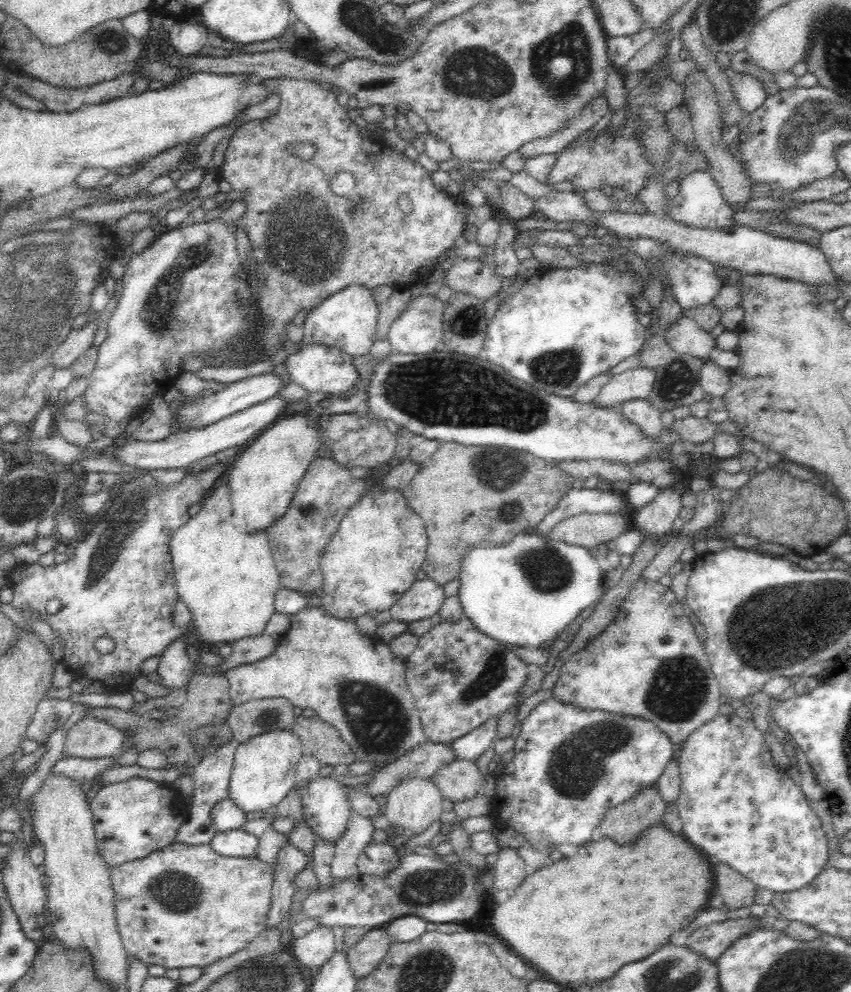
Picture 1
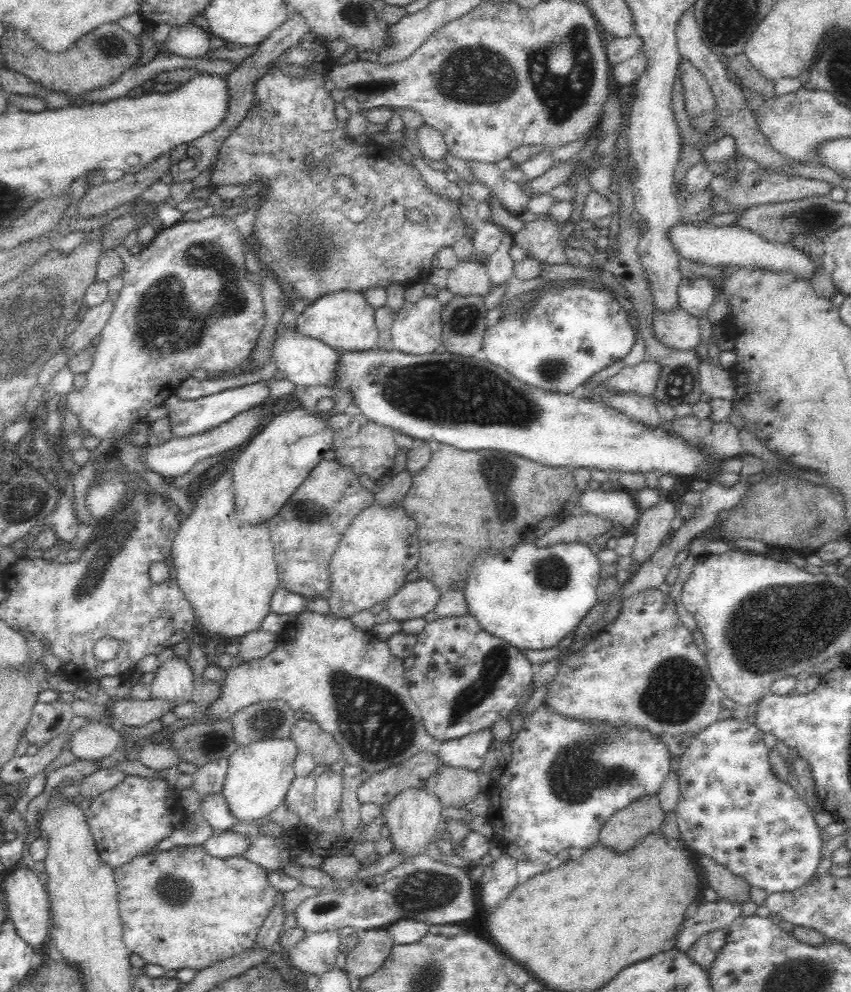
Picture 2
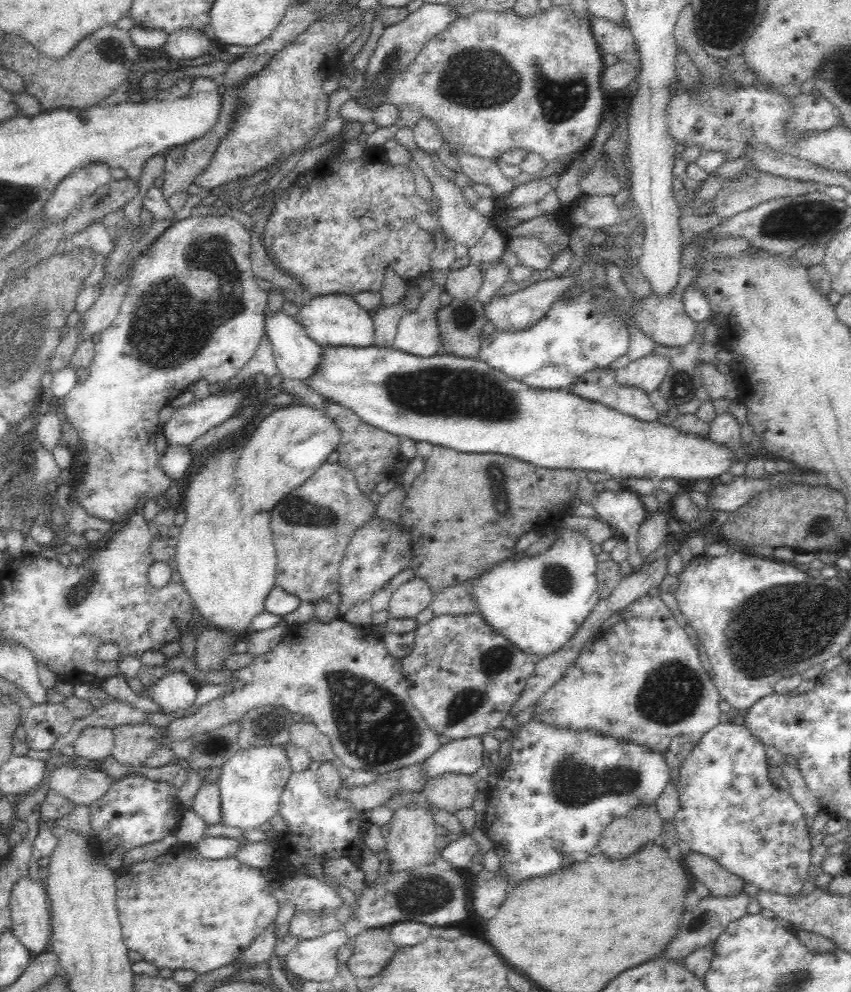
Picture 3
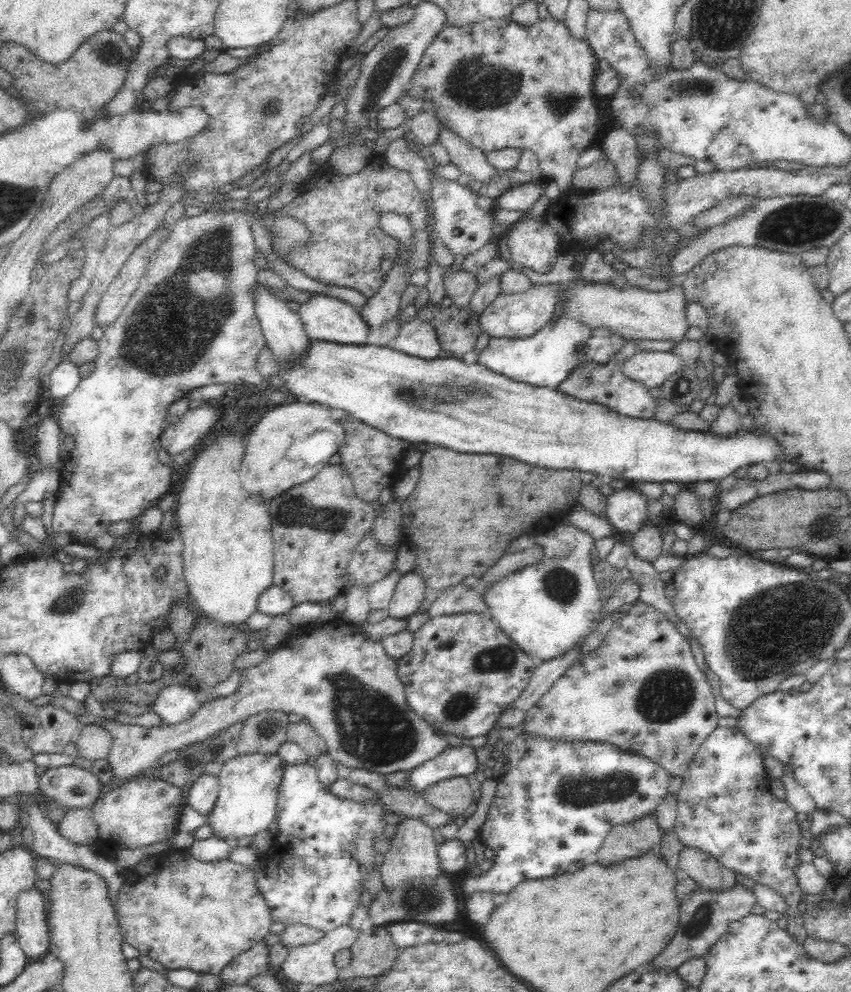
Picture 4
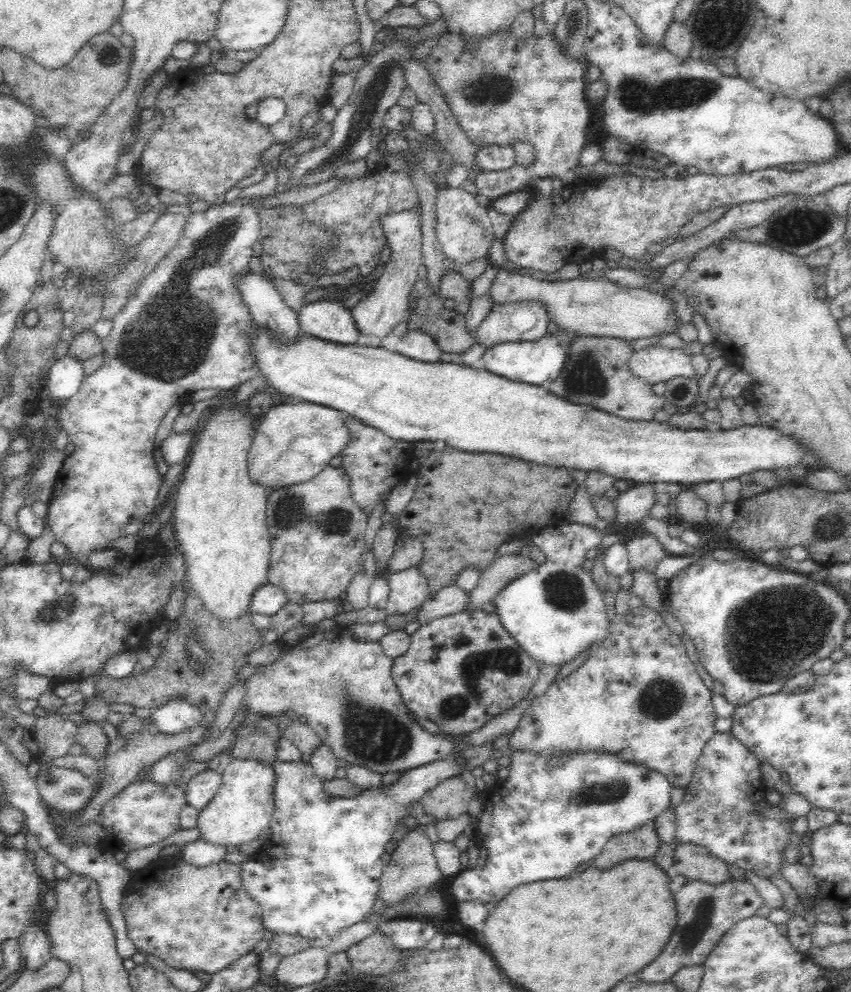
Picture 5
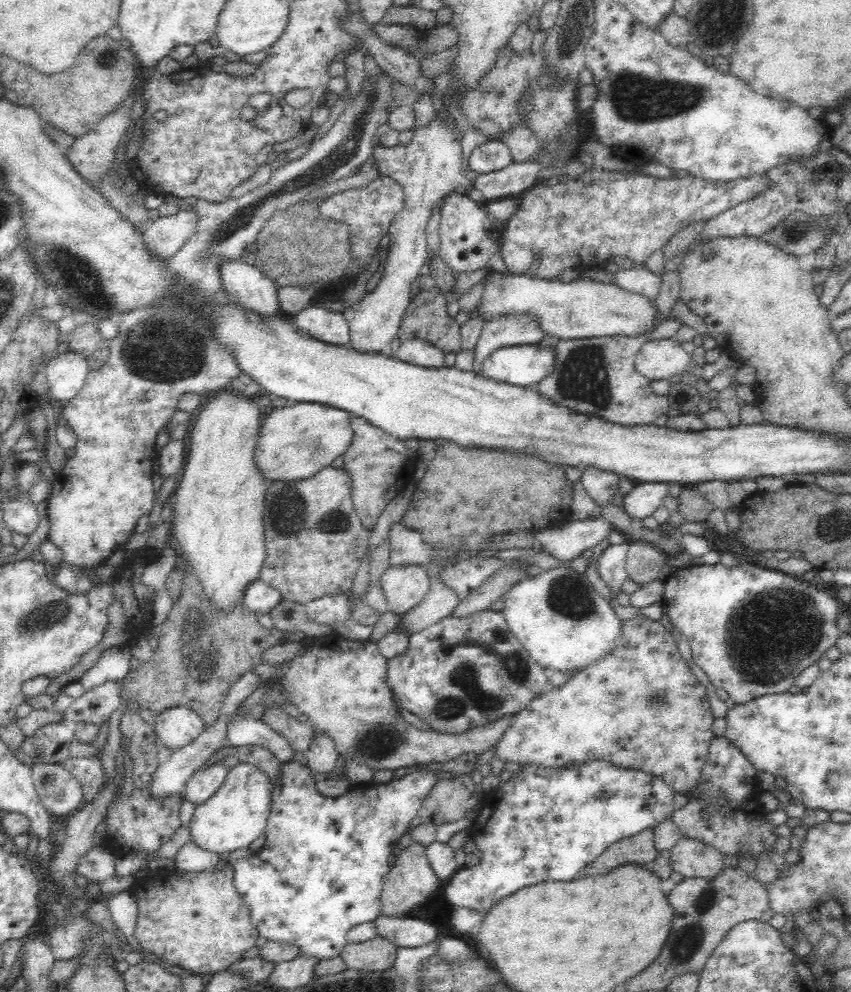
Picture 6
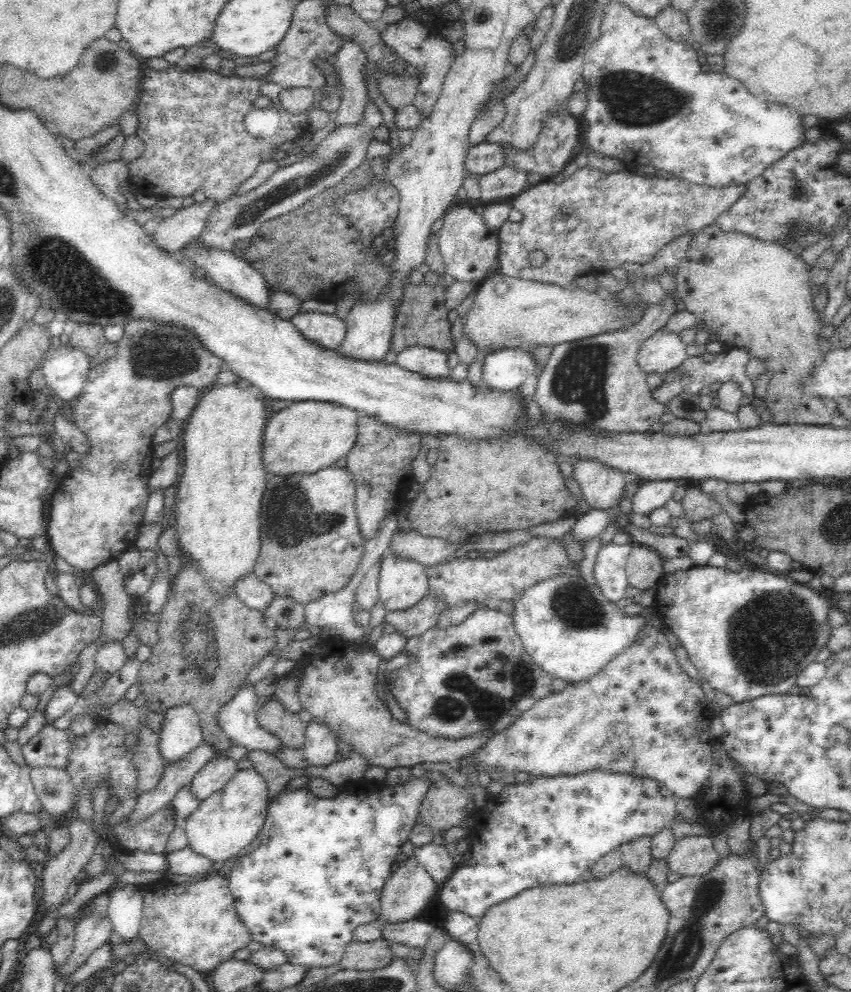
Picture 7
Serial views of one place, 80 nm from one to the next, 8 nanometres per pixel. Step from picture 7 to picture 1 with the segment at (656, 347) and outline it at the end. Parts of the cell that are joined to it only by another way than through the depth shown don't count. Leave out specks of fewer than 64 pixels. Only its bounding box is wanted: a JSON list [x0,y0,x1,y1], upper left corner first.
[593,366,656,411]

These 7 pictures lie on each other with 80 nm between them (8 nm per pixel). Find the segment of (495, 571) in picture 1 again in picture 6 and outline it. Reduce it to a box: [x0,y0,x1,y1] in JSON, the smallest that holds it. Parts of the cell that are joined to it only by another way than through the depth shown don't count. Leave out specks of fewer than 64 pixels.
[503,511,624,674]

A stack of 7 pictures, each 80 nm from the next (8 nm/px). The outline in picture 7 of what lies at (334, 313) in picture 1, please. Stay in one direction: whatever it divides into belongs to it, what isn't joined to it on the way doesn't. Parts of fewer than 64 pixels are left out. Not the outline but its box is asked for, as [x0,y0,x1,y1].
[291,312,345,350]

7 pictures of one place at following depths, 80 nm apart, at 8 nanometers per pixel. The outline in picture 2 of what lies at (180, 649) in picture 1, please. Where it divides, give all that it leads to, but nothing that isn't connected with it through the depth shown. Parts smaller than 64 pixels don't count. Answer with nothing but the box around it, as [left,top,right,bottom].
[148,655,194,704]

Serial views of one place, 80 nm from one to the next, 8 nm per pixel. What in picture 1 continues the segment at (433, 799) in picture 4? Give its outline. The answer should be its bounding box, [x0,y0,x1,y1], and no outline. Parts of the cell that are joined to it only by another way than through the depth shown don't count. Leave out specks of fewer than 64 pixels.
[432,760,483,803]

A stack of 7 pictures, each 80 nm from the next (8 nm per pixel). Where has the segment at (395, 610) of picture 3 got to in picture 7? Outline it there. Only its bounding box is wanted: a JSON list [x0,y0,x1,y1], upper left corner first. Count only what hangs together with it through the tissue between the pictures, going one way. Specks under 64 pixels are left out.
[377,550,428,610]

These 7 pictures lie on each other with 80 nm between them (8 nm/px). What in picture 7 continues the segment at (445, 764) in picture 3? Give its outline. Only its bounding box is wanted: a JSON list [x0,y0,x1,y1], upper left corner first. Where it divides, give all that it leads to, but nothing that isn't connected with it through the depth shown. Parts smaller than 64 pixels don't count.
[218,681,431,972]

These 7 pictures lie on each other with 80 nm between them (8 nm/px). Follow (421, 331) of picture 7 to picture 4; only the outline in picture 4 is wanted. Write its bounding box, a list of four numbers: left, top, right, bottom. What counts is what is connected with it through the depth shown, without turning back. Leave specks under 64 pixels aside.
[416,302,481,357]

